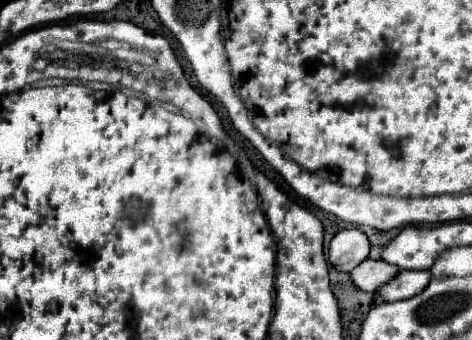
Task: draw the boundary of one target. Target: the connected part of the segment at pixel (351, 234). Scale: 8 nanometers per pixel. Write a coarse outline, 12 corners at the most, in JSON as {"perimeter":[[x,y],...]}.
{"perimeter":[[342,229],[330,241],[328,259],[350,273],[368,259],[368,237]]}

